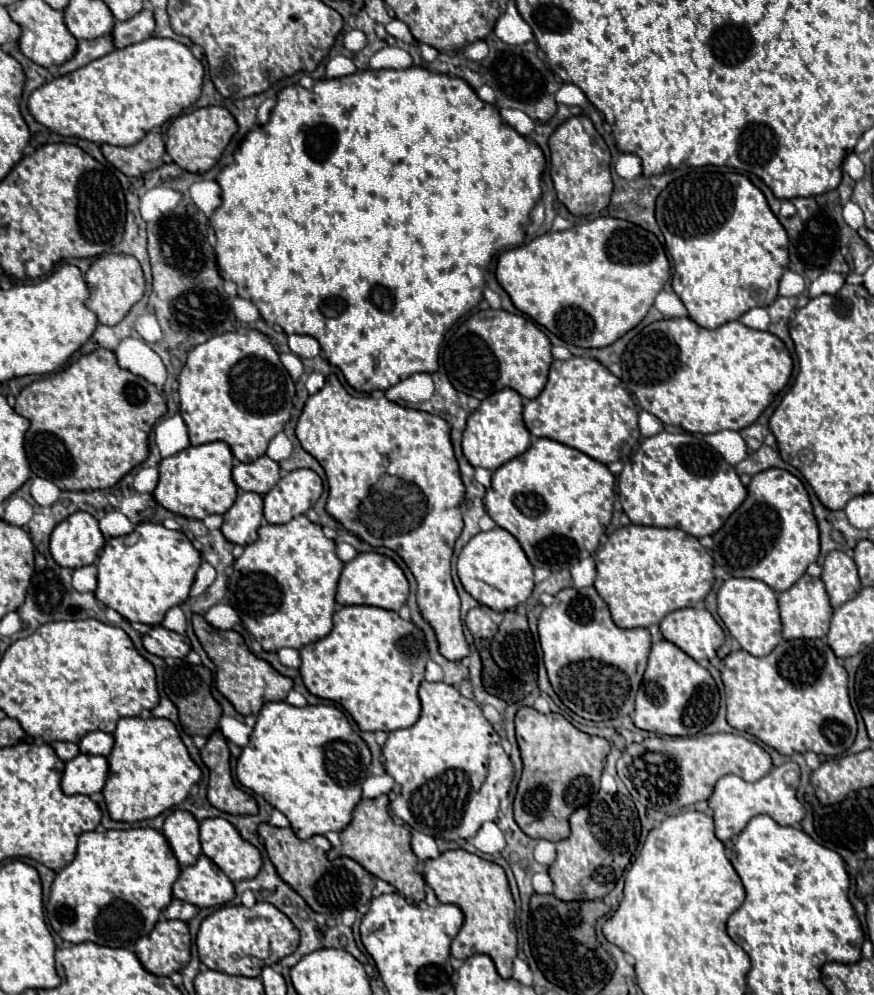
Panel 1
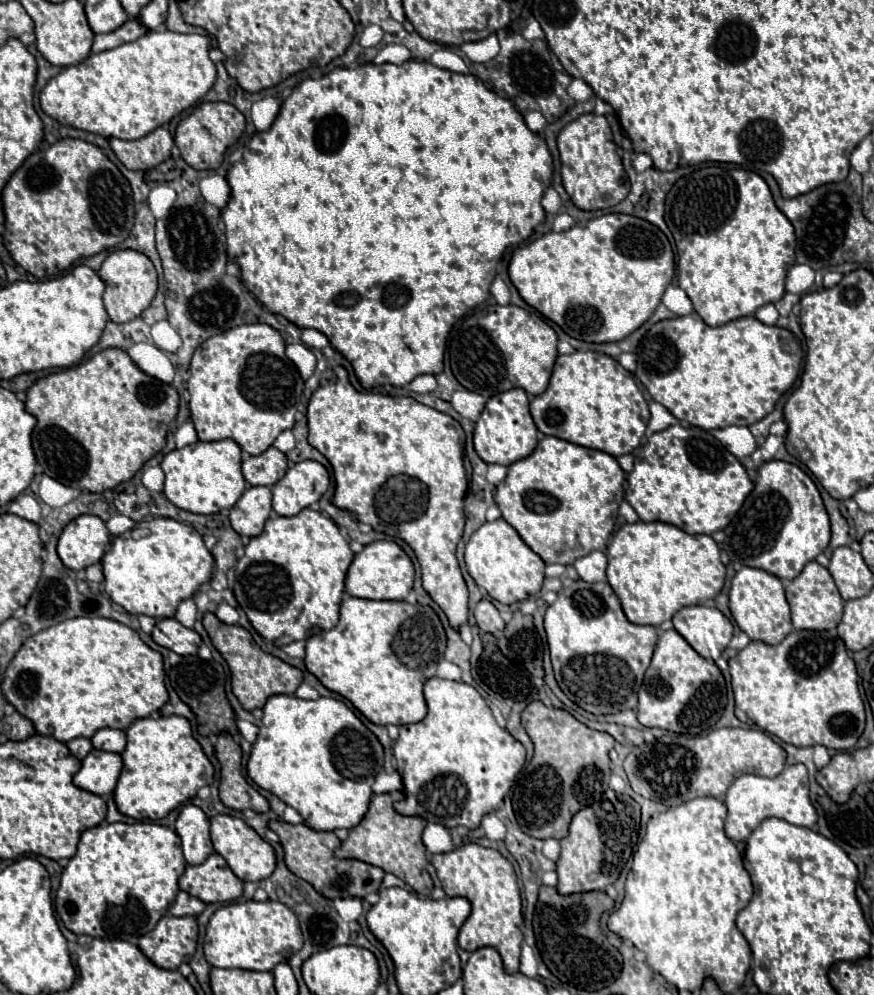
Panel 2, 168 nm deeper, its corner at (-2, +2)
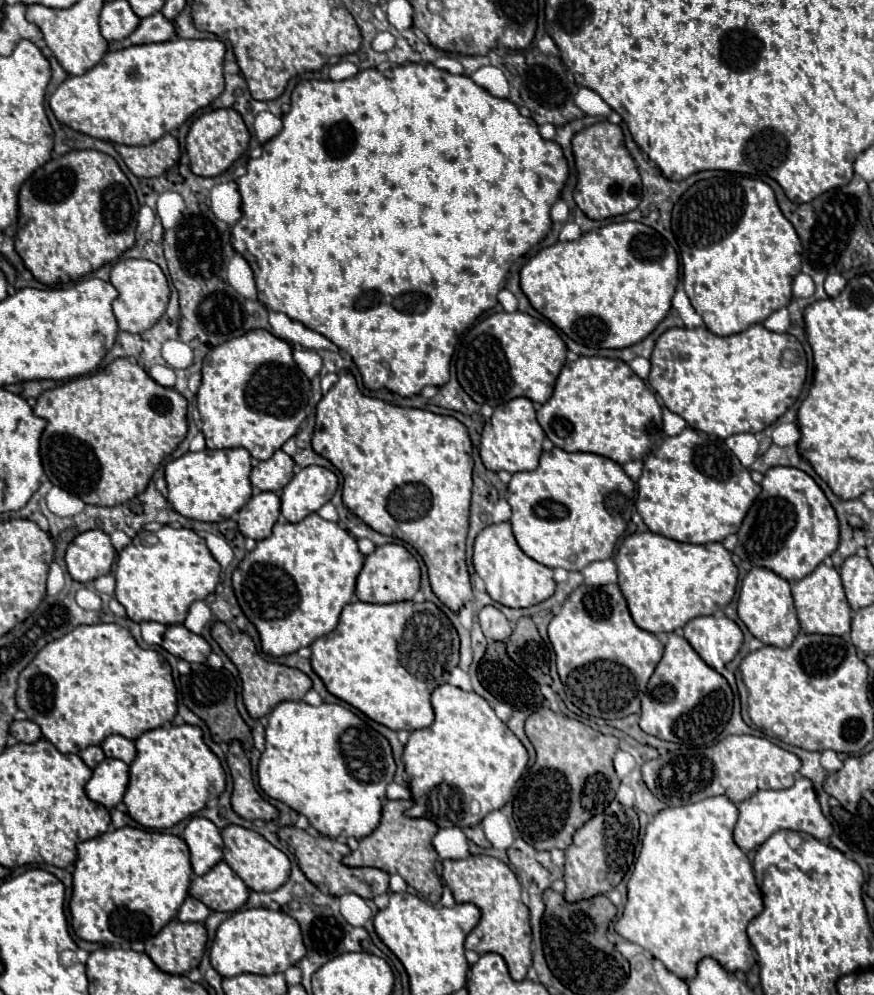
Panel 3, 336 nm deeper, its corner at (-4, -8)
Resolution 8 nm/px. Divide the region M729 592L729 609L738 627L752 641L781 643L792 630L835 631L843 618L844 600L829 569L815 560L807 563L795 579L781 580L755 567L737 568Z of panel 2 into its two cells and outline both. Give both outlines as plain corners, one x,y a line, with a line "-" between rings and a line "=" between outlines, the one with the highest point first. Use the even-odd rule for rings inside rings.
813,560
805,565
795,579
783,582
794,630
835,631
843,618
844,600
828,568
=
755,567
737,568
729,592
729,609
738,627
752,641
764,641
769,645
781,643
794,630
784,582
776,575

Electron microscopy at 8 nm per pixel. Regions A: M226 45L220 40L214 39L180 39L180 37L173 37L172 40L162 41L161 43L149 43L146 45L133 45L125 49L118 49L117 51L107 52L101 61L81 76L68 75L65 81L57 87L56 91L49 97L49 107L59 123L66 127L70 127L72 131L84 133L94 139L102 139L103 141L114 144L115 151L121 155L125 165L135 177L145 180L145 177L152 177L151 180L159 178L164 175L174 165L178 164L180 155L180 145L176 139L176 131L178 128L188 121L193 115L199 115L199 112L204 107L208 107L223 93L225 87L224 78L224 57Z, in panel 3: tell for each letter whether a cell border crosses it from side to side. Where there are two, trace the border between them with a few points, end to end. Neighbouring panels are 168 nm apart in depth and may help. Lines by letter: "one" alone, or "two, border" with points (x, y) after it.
A: two, border (174, 134), (163, 134), (149, 144), (114, 144)

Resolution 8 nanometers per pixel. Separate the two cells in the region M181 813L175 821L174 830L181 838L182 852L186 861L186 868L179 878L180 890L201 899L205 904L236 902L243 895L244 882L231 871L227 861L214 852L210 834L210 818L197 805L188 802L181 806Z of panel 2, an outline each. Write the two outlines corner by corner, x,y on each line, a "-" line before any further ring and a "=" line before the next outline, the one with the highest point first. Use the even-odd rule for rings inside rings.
188,802
181,806
174,830
181,838
182,852
187,865
201,865
214,853
210,834
210,818
197,805
=
216,852
201,865
187,865
178,884
180,890
201,899
205,904
236,902
244,891
244,882

